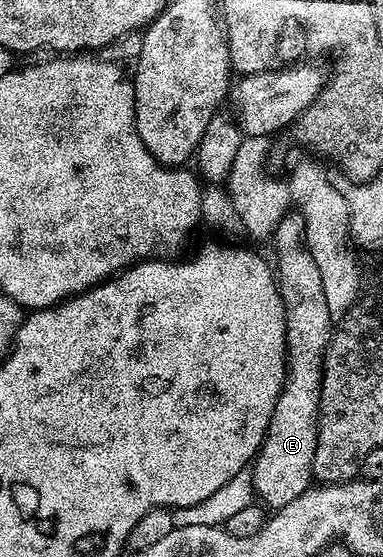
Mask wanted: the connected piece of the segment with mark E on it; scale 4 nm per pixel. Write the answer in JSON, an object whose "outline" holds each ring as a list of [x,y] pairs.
{"outline":[[[290,210],[279,221],[271,237],[271,245],[277,251],[275,275],[277,289],[285,307],[285,355],[287,371],[285,385],[275,406],[275,414],[267,426],[267,434],[257,452],[257,458],[251,465],[251,479],[256,499],[266,509],[276,510],[287,506],[287,502],[295,502],[299,494],[303,494],[314,483],[313,463],[315,462],[315,446],[317,445],[317,423],[319,422],[319,406],[321,405],[321,383],[325,369],[325,352],[329,349],[329,339],[335,331],[335,322],[331,318],[331,310],[327,310],[327,298],[323,294],[323,278],[319,275],[319,266],[315,266],[315,258],[311,258],[309,248],[305,244],[305,219],[300,211]]]}

